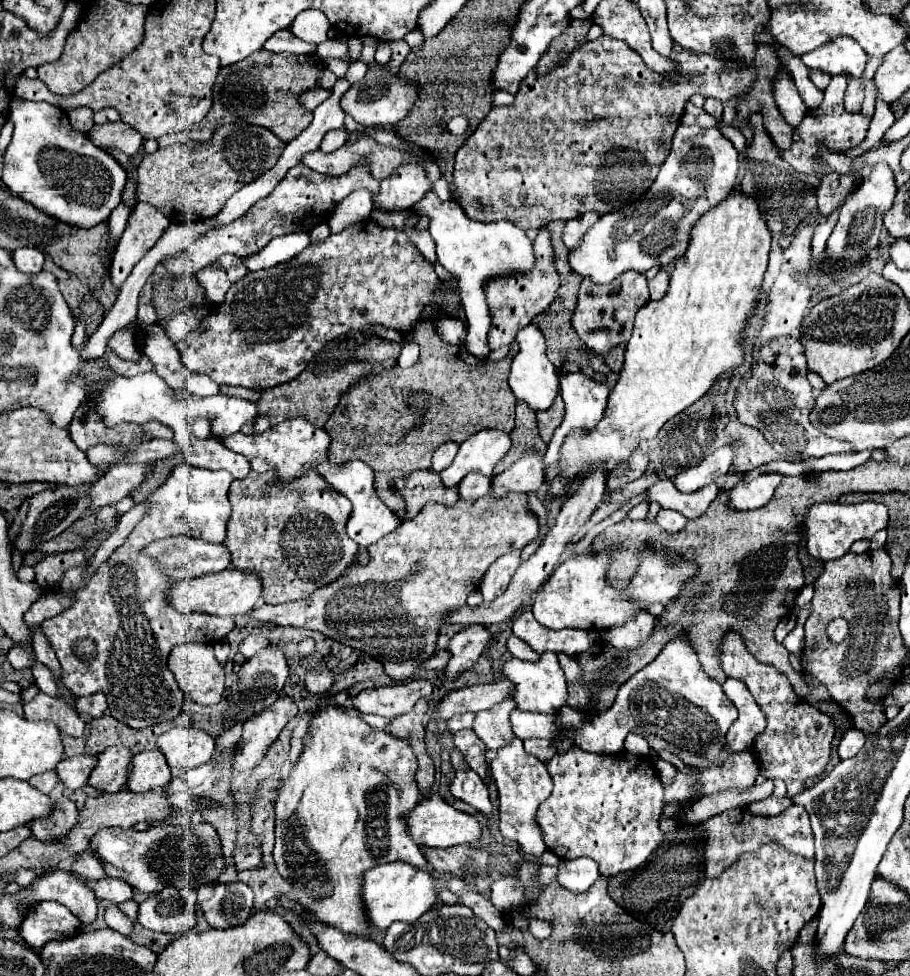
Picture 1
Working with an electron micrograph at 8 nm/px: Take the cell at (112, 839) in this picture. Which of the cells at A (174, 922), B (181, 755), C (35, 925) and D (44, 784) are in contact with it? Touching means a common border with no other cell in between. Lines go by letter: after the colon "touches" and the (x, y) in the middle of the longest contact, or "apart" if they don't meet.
A: touches (173, 888)
B: apart
C: apart
D: apart

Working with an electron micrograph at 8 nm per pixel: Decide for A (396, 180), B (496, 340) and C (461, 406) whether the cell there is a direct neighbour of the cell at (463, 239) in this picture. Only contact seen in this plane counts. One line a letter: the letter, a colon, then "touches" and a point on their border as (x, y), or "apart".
A: touches (422, 197)
B: touches (489, 310)
C: touches (472, 353)

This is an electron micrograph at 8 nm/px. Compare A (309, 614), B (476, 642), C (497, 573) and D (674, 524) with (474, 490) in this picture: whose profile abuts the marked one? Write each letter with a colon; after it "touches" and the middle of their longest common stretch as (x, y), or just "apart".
A: touches (477, 497)
B: apart
C: apart
D: apart

